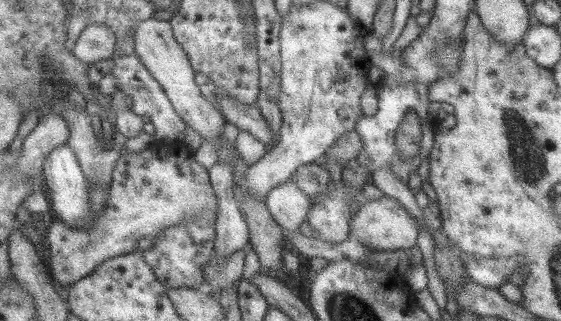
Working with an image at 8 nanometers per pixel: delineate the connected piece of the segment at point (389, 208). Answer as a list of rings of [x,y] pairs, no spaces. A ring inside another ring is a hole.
[[[394,197],[364,202],[352,221],[352,235],[356,235],[365,245],[381,250],[412,248],[419,245],[422,234],[418,219]]]

